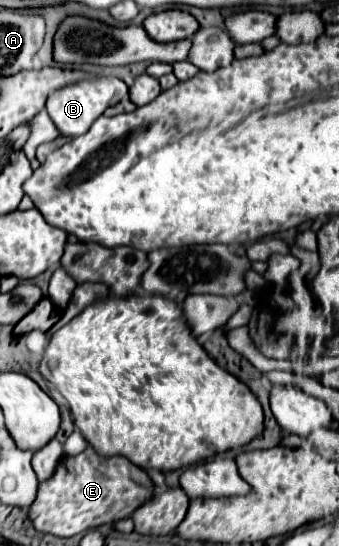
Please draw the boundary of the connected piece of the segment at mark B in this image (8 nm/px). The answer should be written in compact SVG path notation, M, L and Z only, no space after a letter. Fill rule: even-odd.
M97 76L97 78L89 78L77 84L69 84L63 86L59 90L55 90L49 98L47 98L47 112L53 120L53 124L57 126L57 130L63 136L81 136L89 130L89 126L93 124L93 120L97 120L109 106L121 102L127 96L127 84L119 78L107 78L107 76Z

